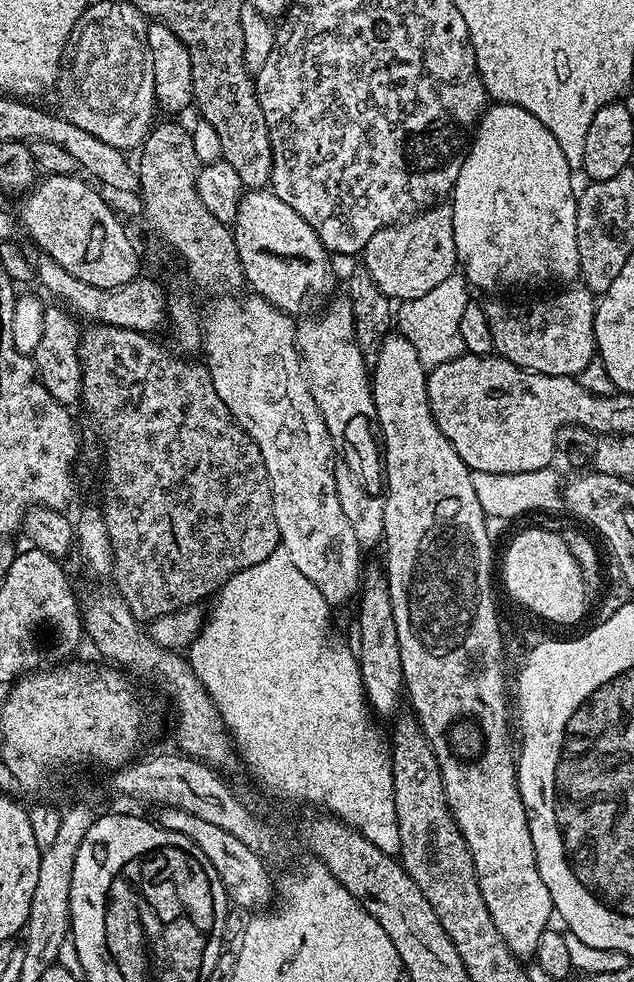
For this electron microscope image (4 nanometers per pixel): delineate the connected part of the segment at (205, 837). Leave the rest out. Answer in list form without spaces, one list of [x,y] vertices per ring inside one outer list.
[[[161,807],[159,809],[160,817],[158,817],[158,823],[161,828],[165,828],[166,830],[170,830],[171,832],[177,832],[178,834],[182,834],[186,838],[190,838],[190,842],[194,842],[194,846],[198,846],[203,852],[206,854],[206,858],[210,858],[210,866],[214,866],[214,870],[218,870],[218,878],[222,882],[222,886],[224,887],[224,893],[227,894],[229,901],[235,907],[241,910],[249,910],[248,908],[256,908],[252,910],[264,910],[269,907],[270,901],[273,899],[274,896],[274,876],[272,880],[272,876],[268,873],[267,868],[264,866],[266,864],[265,857],[261,856],[259,852],[255,852],[254,850],[250,850],[250,846],[246,846],[246,842],[242,842],[239,838],[234,838],[234,834],[229,834],[226,830],[221,830],[219,826],[214,826],[211,822],[205,822],[203,818],[198,818],[198,814],[190,814],[186,810],[182,810],[181,808],[168,808],[168,807]]]

